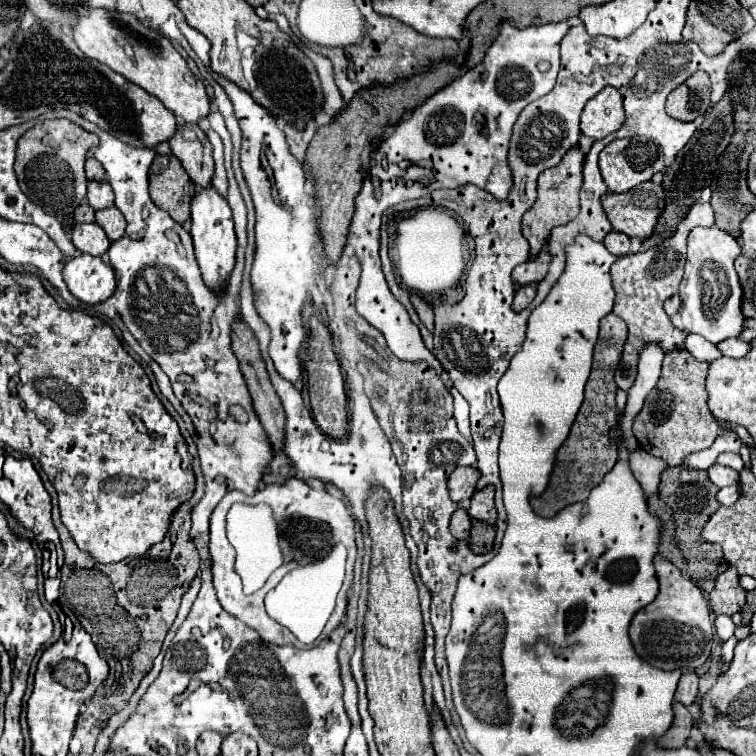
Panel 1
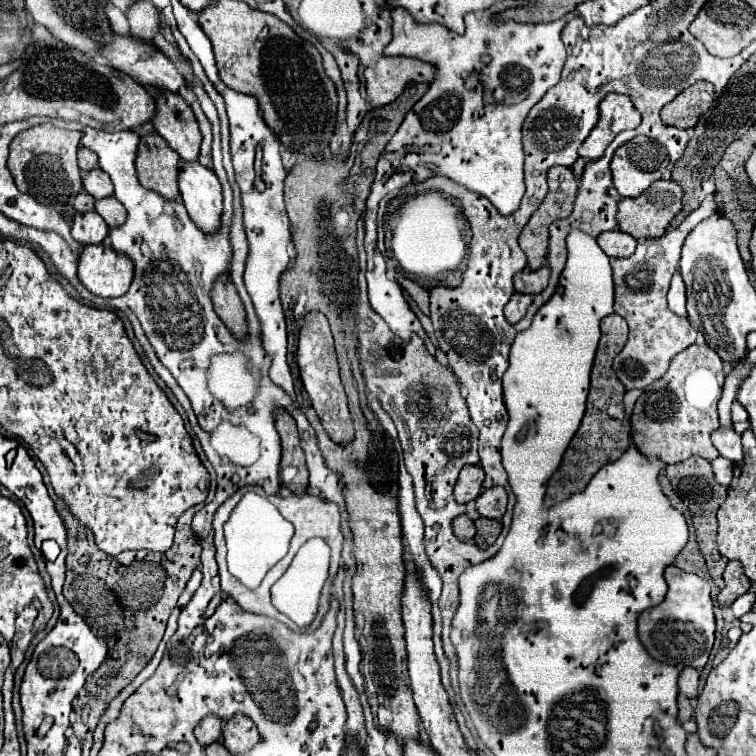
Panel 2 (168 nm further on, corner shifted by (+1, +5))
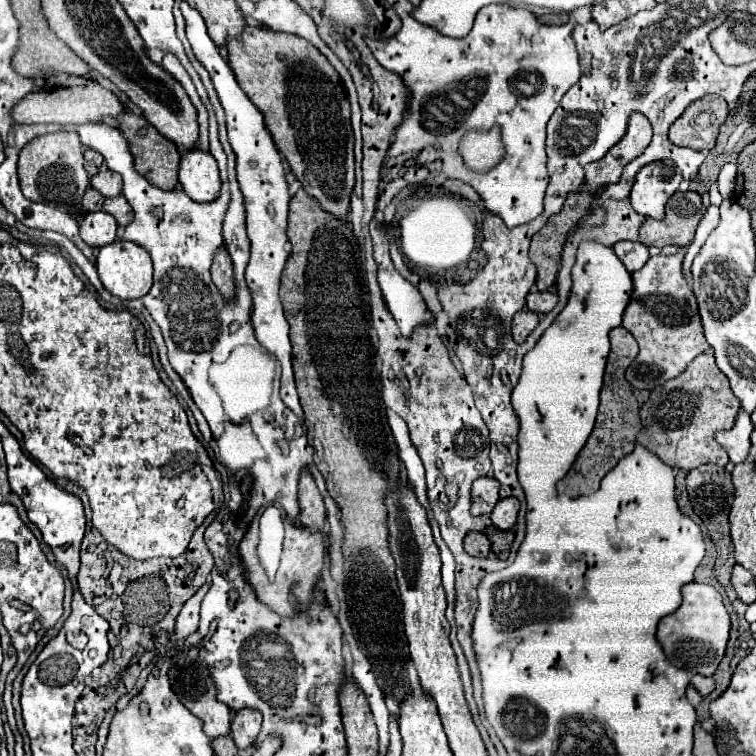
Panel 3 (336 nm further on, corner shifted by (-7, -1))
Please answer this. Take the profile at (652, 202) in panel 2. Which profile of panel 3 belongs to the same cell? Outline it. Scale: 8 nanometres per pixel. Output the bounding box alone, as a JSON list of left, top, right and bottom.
[640,192,704,248]

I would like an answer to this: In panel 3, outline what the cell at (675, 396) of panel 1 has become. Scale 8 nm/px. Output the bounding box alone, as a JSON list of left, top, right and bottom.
[638,350,738,470]

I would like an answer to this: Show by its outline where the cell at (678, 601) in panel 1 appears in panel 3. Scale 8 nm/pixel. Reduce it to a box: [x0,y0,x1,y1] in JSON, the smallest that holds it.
[656,582,730,676]

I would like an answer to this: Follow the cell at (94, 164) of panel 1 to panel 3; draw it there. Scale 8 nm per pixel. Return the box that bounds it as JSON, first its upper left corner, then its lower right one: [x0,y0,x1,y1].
[84,150,104,176]

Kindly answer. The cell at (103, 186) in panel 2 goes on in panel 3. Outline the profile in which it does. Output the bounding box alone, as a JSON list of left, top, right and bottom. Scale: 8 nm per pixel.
[90,168,122,198]

